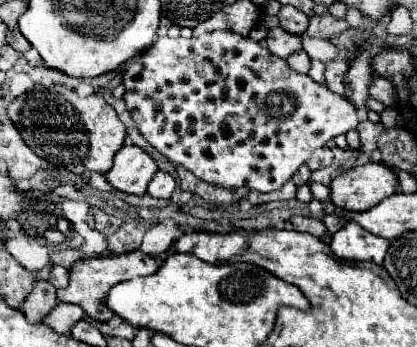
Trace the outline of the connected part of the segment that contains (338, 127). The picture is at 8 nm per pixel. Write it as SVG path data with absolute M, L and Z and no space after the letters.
M213 31L213 33L207 33L207 35L199 37L199 39L197 37L191 37L191 39L159 37L159 41L153 43L137 61L129 63L129 67L127 67L125 75L123 75L123 85L125 85L123 101L127 105L127 111L131 113L133 121L137 123L141 135L149 141L149 145L155 147L171 163L183 165L195 177L199 177L199 179L203 179L207 183L215 183L215 185L227 187L227 189L245 185L247 189L255 189L255 191L261 191L261 193L275 191L285 181L291 179L293 171L297 171L299 165L303 165L315 149L325 147L325 143L329 139L333 139L335 135L341 135L341 133L345 135L347 131L351 131L351 129L355 129L359 125L357 109L351 107L351 103L347 103L347 99L343 99L341 95L329 91L325 85L315 83L309 75L301 75L301 73L293 71L287 65L287 61L279 59L277 55L271 55L265 47L255 43L251 37L241 37L241 35L235 35L233 31Z

